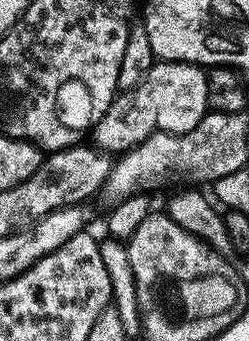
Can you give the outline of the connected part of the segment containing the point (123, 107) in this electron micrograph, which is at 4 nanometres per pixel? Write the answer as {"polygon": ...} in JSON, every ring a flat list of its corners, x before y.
{"polygon":[[156,60,155,66,132,89,124,88,93,126,94,148,107,155,122,155,154,133,188,133,201,123,207,107,207,74,187,61]]}

